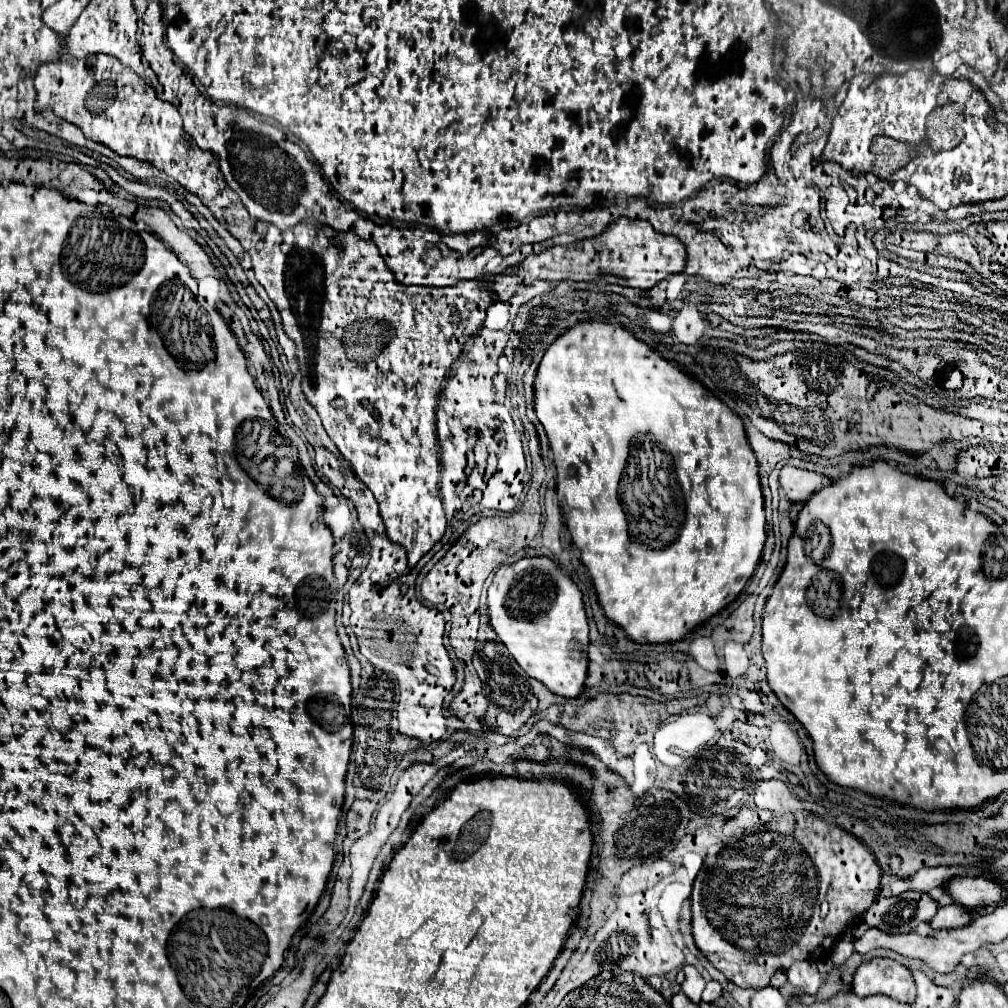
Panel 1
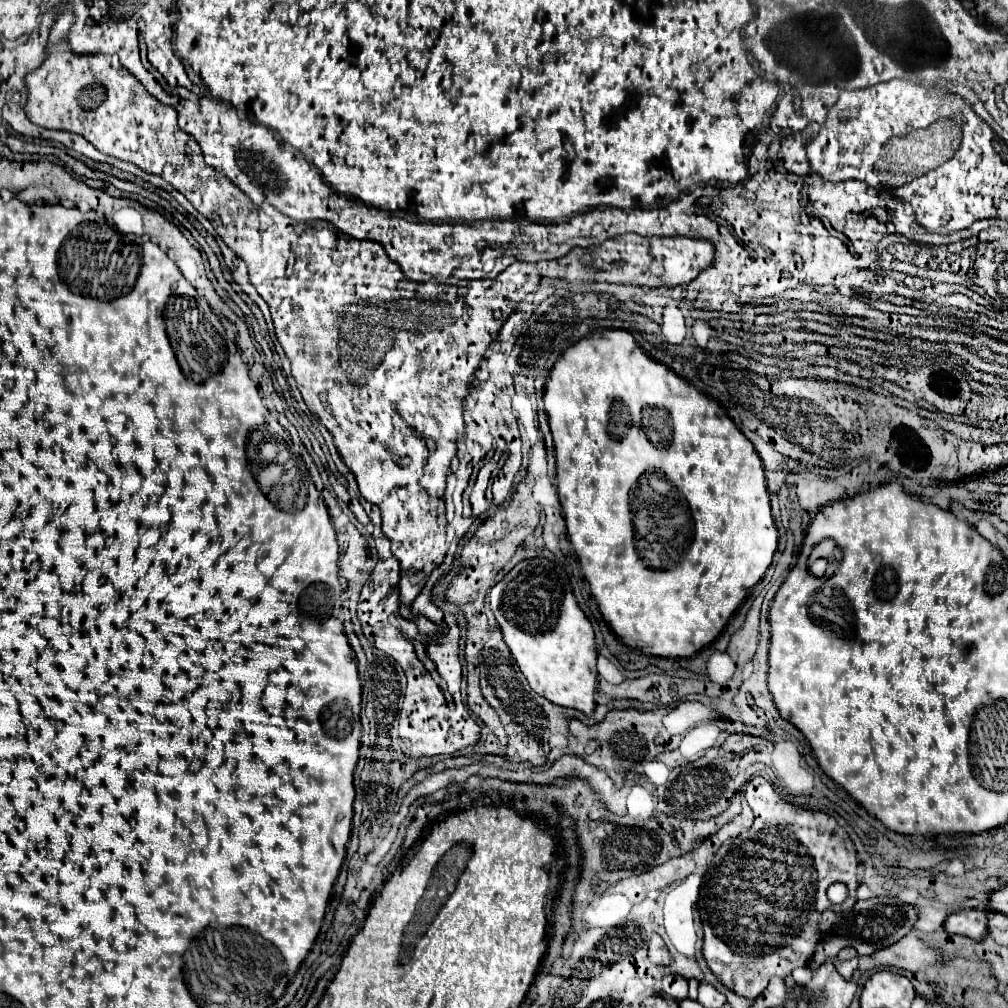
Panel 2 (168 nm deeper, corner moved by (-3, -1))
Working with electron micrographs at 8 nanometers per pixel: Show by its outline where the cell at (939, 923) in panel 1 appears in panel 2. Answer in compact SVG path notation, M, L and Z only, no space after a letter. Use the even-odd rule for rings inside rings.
M960 910L946 918L944 922L946 932L962 934L974 940L982 940L986 934L986 912L982 910Z

